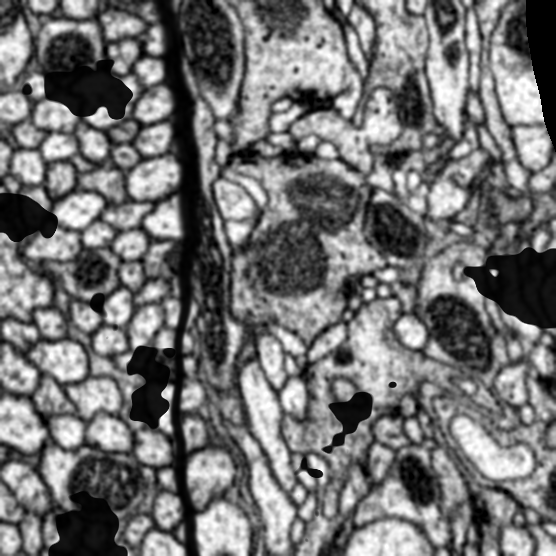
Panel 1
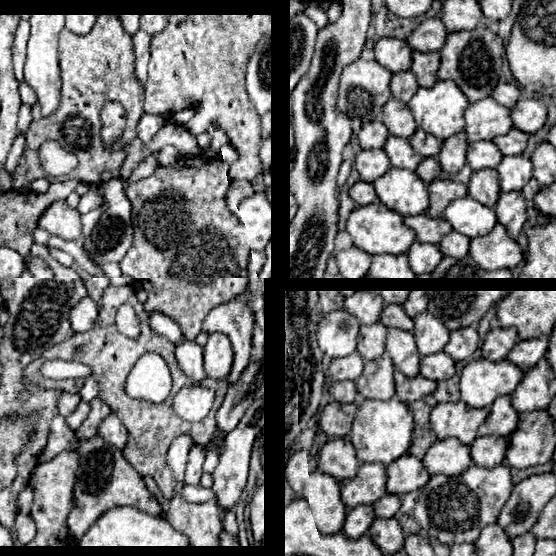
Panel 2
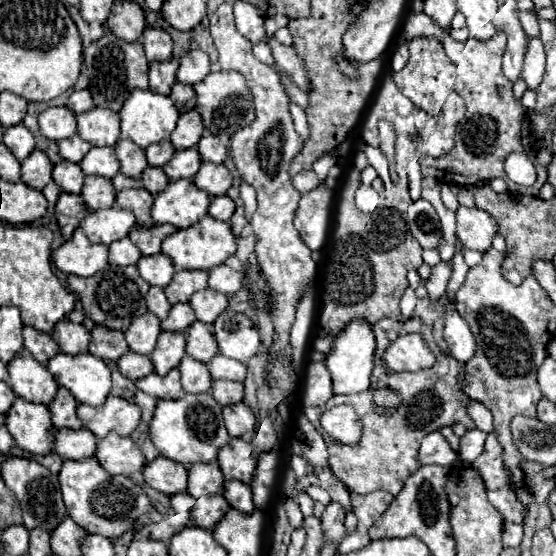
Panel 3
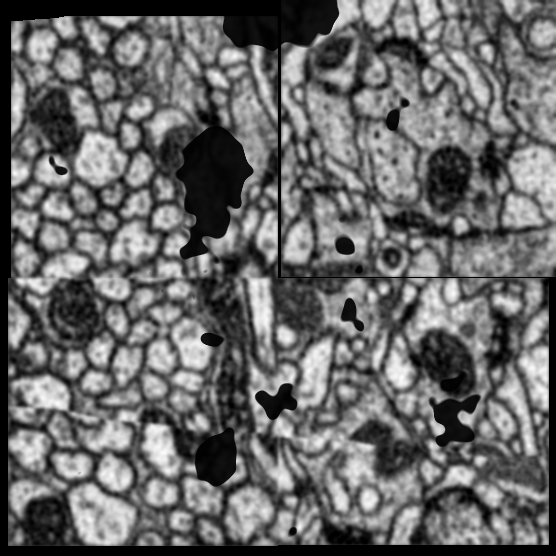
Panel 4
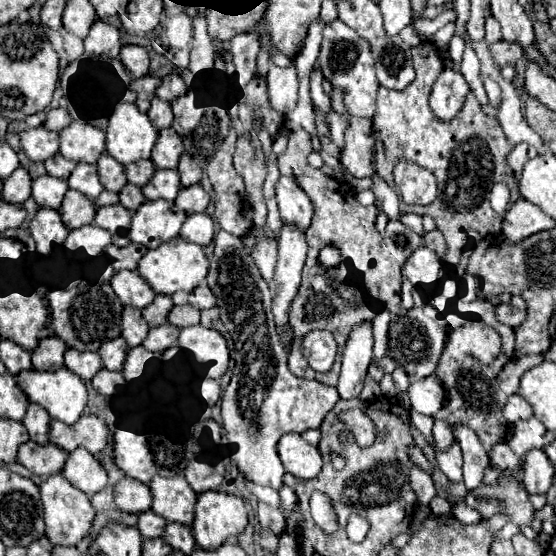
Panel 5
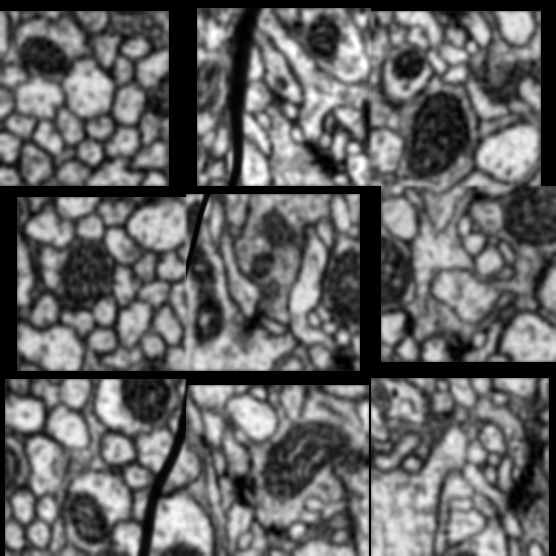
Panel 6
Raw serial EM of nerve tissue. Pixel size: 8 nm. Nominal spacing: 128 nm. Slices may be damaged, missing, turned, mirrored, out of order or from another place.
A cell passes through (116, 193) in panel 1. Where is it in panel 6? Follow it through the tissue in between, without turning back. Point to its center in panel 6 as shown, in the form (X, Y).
(73, 173)

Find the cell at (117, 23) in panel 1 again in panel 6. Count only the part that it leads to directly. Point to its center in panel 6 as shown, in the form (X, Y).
(92, 15)

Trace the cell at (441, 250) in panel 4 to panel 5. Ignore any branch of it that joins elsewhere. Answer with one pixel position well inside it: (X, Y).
(473, 398)

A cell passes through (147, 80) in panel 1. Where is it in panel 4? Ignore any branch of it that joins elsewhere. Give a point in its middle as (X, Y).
(130, 137)

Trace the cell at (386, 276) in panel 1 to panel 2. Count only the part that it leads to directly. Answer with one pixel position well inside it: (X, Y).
(112, 272)

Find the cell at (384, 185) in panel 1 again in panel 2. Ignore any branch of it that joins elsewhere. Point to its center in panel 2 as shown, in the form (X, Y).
(145, 169)

